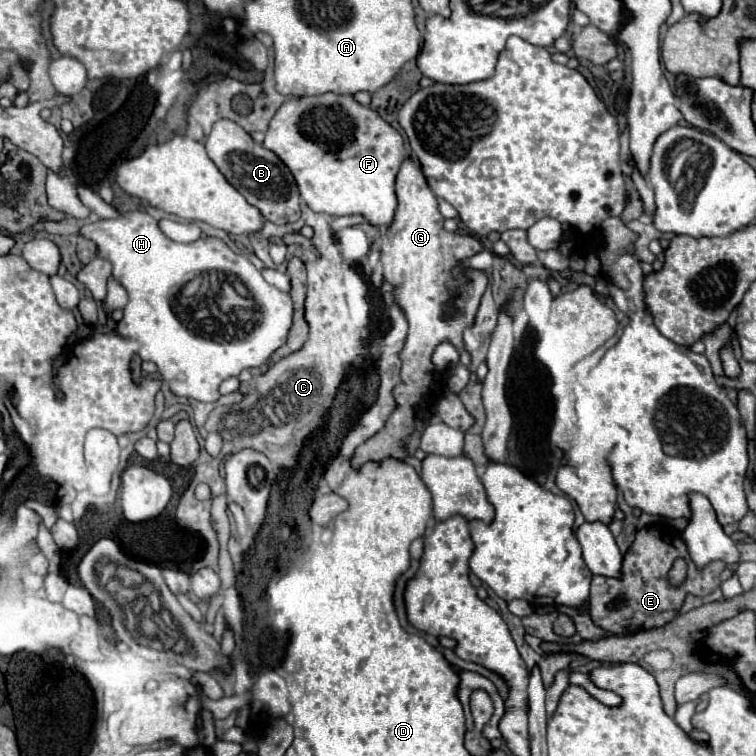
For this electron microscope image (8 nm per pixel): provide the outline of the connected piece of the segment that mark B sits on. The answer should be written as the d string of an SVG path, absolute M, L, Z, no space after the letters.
M217 120L211 134L205 140L205 148L219 172L233 184L261 216L275 224L289 224L299 220L299 190L289 168L279 160L277 154L257 144L239 124L233 120Z

